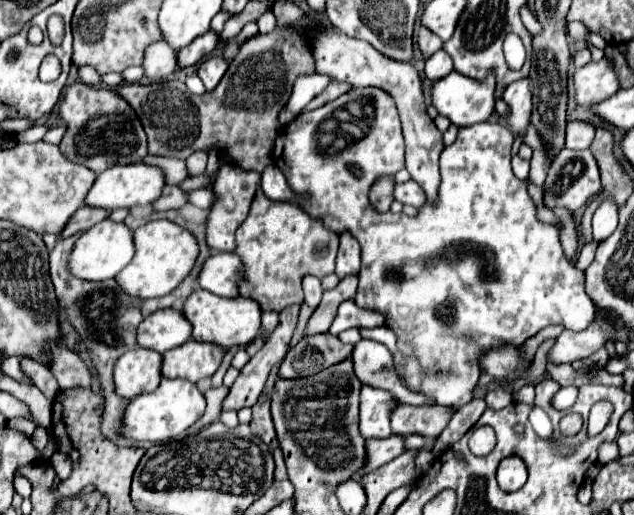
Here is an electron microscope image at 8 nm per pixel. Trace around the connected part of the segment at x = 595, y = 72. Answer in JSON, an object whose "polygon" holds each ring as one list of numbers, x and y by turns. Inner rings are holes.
{"polygon":[[606,59,598,63,588,63,582,69,574,71,574,89,576,89,576,103,582,107,596,105,608,99,618,89,616,73,608,65]]}

